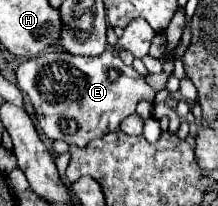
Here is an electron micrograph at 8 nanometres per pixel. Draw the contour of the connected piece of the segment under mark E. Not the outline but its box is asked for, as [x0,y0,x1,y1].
[16,52,154,146]

